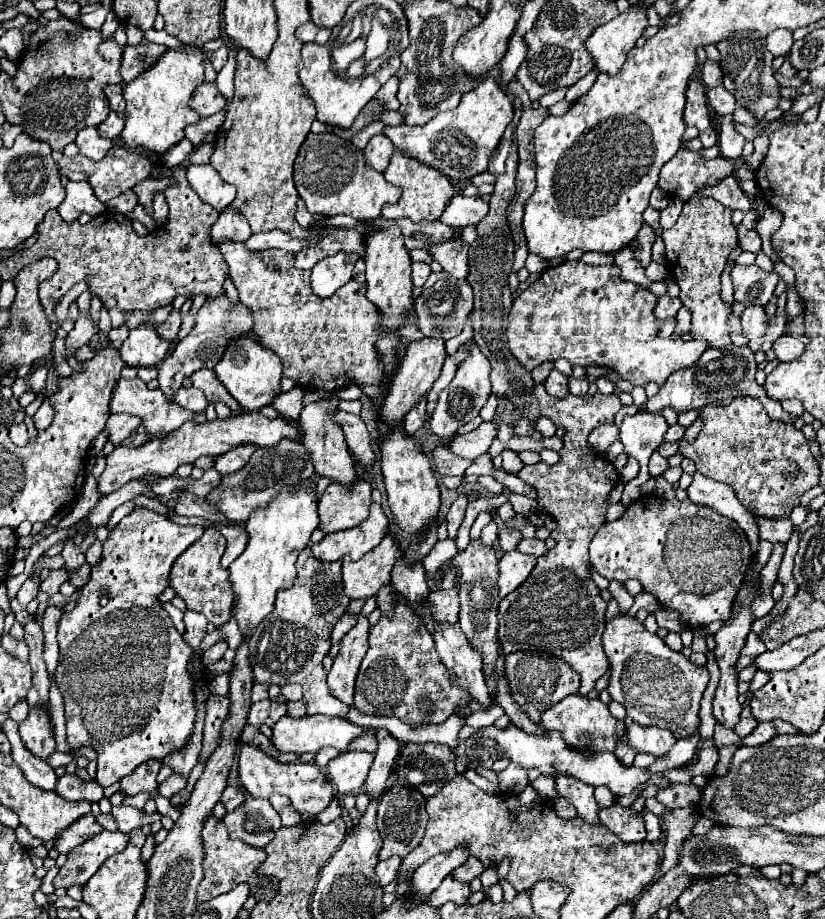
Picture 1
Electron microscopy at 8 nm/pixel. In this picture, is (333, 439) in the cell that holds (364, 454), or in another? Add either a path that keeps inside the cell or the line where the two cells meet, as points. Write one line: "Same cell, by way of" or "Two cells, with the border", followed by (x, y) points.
Two cells, with the border (338, 408), (334, 411), (334, 421), (342, 428), (348, 449), (359, 467)

